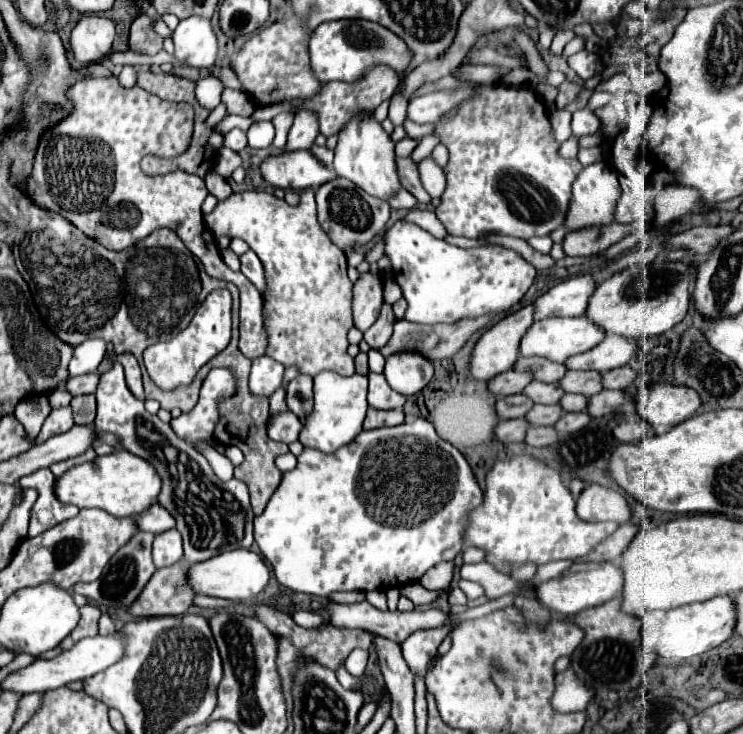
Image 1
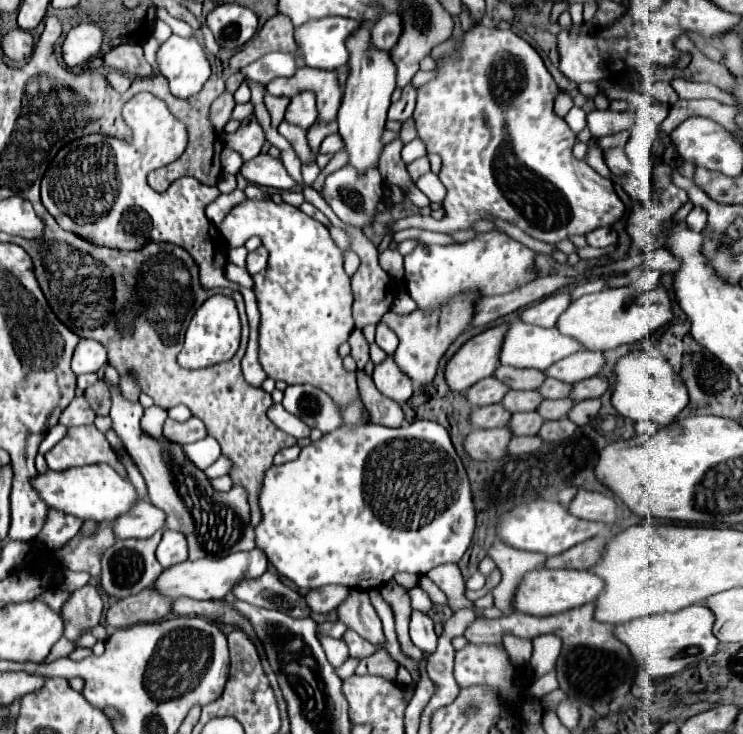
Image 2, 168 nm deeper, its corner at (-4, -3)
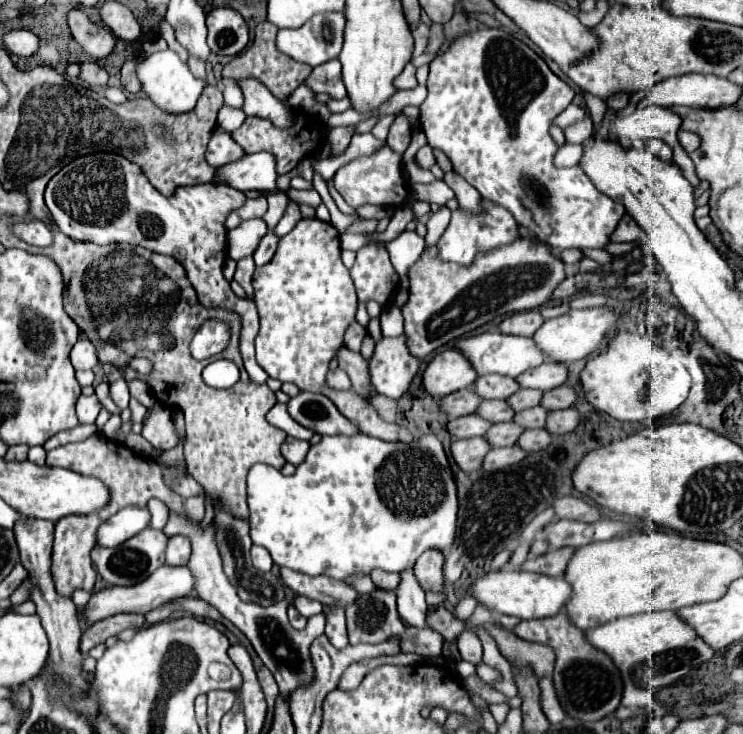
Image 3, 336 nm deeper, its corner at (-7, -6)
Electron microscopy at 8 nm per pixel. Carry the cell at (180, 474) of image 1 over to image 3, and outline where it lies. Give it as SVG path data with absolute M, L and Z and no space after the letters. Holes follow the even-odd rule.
M169 511L169 521L163 529L165 535L183 535L191 541L191 559L189 559L189 569L195 573L195 577L199 577L199 599L207 601L209 605L213 605L225 619L229 619L239 631L243 631L247 635L247 639L251 641L253 649L257 651L257 655L261 657L261 661L265 663L265 667L273 673L277 685L279 685L279 693L285 701L291 701L291 695L299 689L299 687L309 687L315 681L315 667L313 667L313 659L309 653L309 647L313 643L315 637L319 637L325 629L325 613L319 613L315 617L309 619L307 627L297 631L291 627L289 619L287 619L287 609L283 603L275 603L271 607L261 607L261 605L247 605L239 599L237 589L229 583L225 571L223 571L223 561L221 561L221 553L219 553L219 545L215 539L215 521L211 521L209 525L203 523L193 523L189 521L187 513L175 513Z

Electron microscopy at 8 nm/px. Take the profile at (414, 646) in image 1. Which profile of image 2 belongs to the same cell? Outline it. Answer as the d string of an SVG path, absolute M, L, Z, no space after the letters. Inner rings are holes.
M412 610L410 638L424 652L434 652L436 650L438 636L434 632L434 622L432 622L432 618L428 614L424 614L420 610Z

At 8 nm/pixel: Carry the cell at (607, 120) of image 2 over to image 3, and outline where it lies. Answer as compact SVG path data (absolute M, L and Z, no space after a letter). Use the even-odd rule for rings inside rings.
M649 105L647 109L637 109L635 113L627 117L615 117L611 123L611 135L613 137L627 137L627 139L661 139L669 143L677 155L677 165L683 167L693 187L699 185L699 179L695 177L695 169L691 165L691 159L687 151L677 141L677 129L679 129L679 115L675 115L671 109Z

